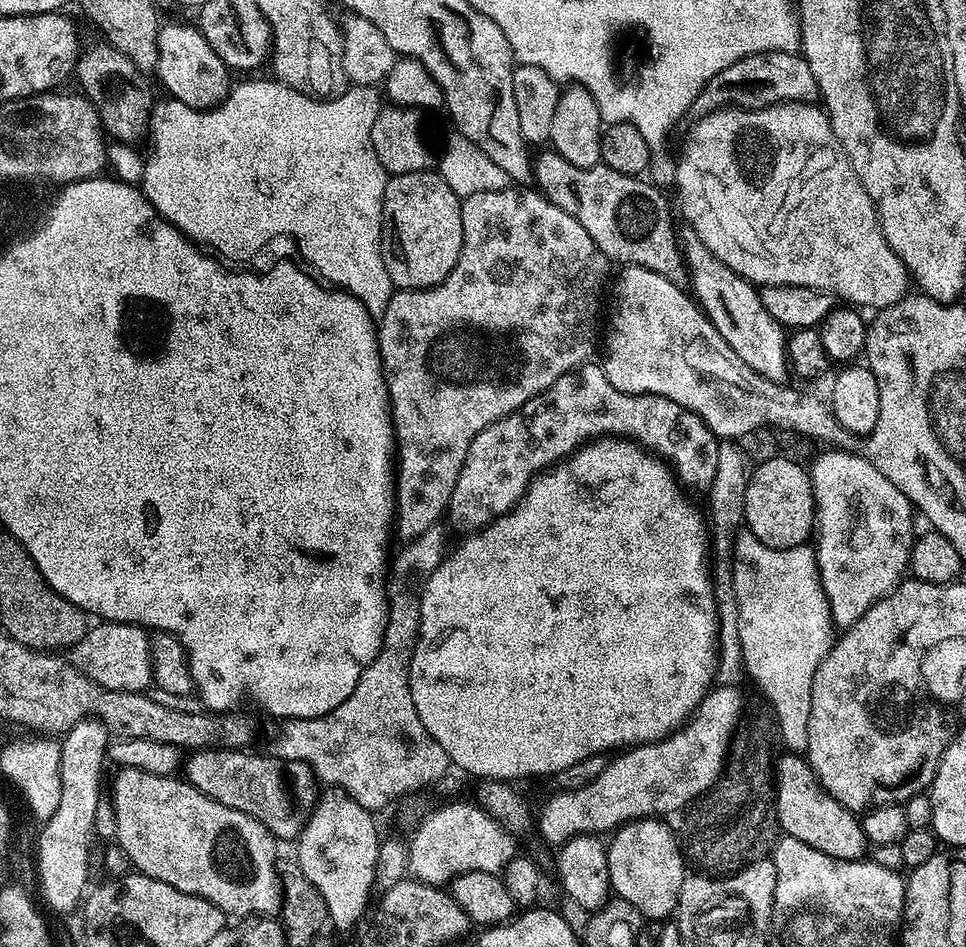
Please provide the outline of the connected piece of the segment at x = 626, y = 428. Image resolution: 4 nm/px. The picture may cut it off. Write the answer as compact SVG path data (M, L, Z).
M589 362L575 372L568 372L558 378L558 382L554 382L542 394L530 398L530 402L522 405L517 412L511 412L506 418L491 424L476 435L474 442L470 442L470 450L466 450L466 462L458 474L458 482L454 482L454 494L448 503L446 520L452 523L454 531L464 532L460 534L480 531L499 516L505 516L523 498L529 484L541 472L568 459L585 444L601 438L627 438L659 456L670 465L677 481L685 489L708 490L714 482L721 441L699 416L670 398L620 393L602 378L601 369L595 363Z

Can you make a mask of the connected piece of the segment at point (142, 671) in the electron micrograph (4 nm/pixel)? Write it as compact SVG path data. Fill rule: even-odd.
M93 623L85 636L70 649L70 656L72 667L105 692L147 693L148 687L153 687L152 640L139 624Z

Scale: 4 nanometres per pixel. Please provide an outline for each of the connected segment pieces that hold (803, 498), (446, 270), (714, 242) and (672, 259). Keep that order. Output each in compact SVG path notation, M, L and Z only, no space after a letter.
M772 456L751 469L748 484L745 486L744 521L747 531L752 532L762 543L771 548L799 548L809 543L816 526L816 503L812 490L812 477L809 469L796 460L784 456Z
M439 171L392 176L382 206L382 258L393 285L400 290L433 288L454 270L462 250L461 197L446 186Z
M801 102L798 104L775 104L770 108L721 108L718 112L712 112L708 116L701 116L695 121L696 125L692 128L692 133L688 136L688 141L684 144L684 149L680 152L680 161L674 164L674 185L676 184L676 192L680 195L680 212L685 216L687 227L696 231L698 239L704 243L706 250L710 250L710 254L714 254L714 258L718 258L730 270L734 270L744 280L750 284L763 286L769 284L770 286L810 286L817 288L819 292L827 292L833 297L839 298L841 301L847 302L852 306L859 306L861 309L872 308L871 310L879 310L882 308L889 308L895 304L900 303L904 299L906 293L910 288L910 277L908 275L908 268L902 262L902 258L898 258L898 254L894 254L890 250L890 242L886 242L884 237L884 230L880 227L880 220L876 217L876 205L873 204L872 199L866 194L866 190L862 186L862 182L858 180L858 174L854 174L854 166L850 166L850 162L846 158L846 154L842 150L842 146L838 142L838 138L832 129L832 123L828 121L828 113L823 107L817 106L810 102Z
M554 151L537 152L540 153L534 156L532 180L540 195L558 206L558 210L566 210L566 214L582 222L582 230L594 238L594 246L602 250L608 261L616 263L617 260L620 266L645 267L679 286L685 283L682 245L677 229L672 229L668 204L655 183L639 176L622 174L603 162L579 168L570 166L566 158Z

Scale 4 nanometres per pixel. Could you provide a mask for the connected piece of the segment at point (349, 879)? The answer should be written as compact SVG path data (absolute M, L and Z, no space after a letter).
M327 789L317 799L304 828L297 837L296 863L302 867L303 876L322 894L326 902L329 923L340 930L350 929L364 912L364 908L373 891L376 880L377 858L380 853L381 839L374 822L373 813L359 806L352 798L340 789Z

